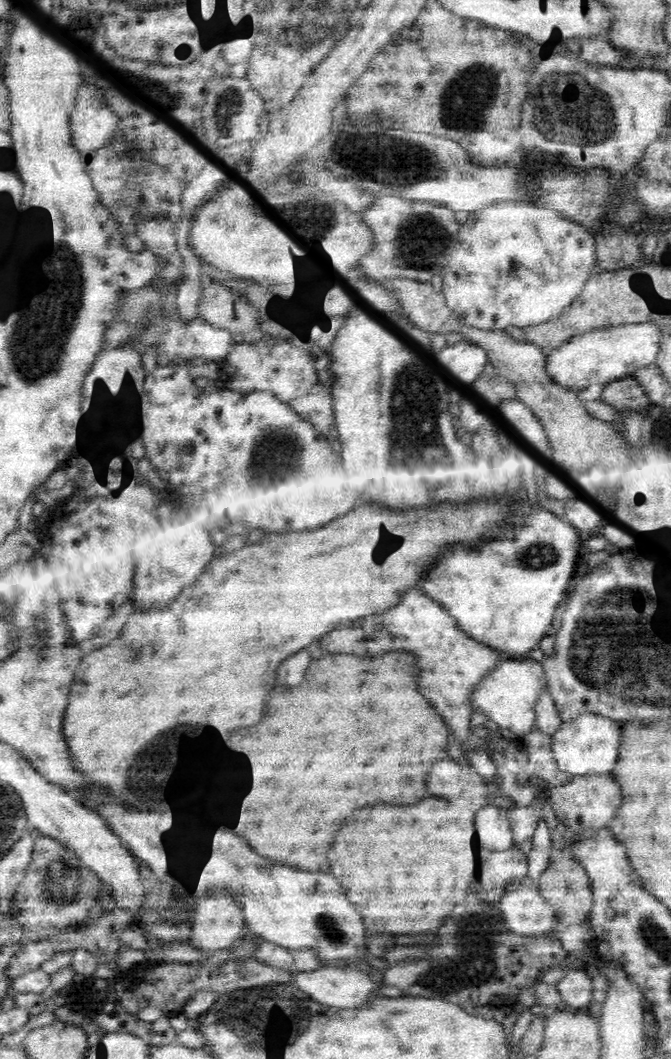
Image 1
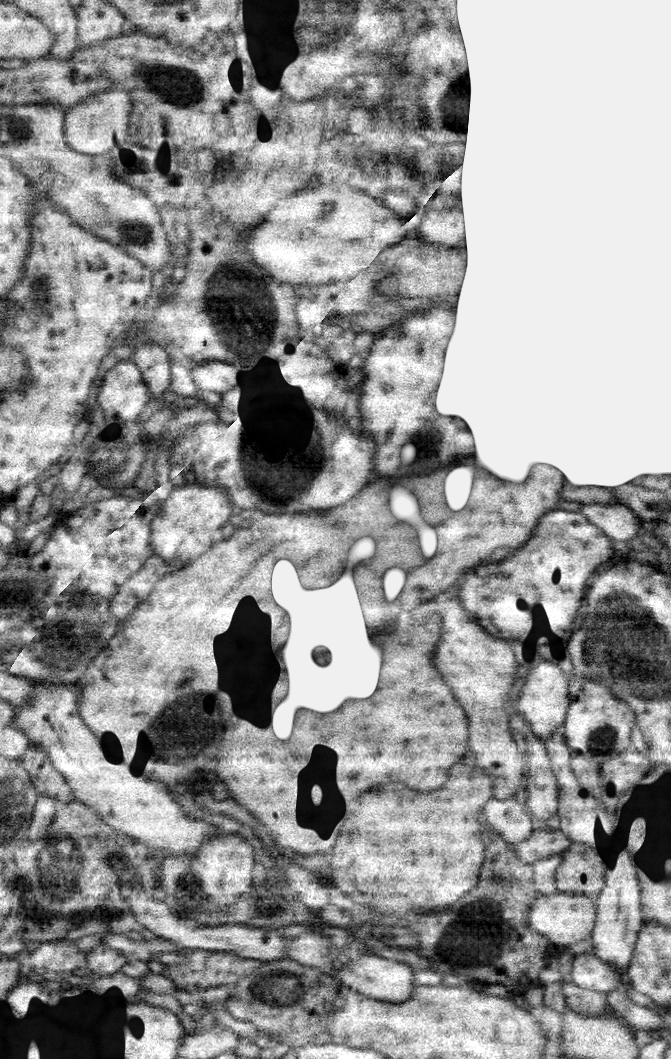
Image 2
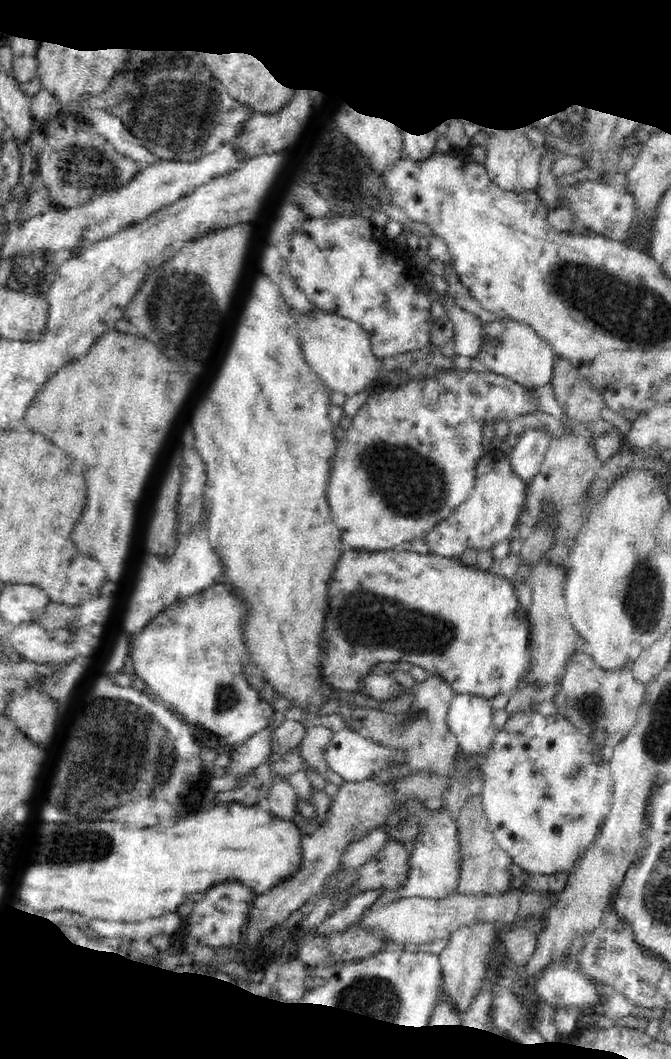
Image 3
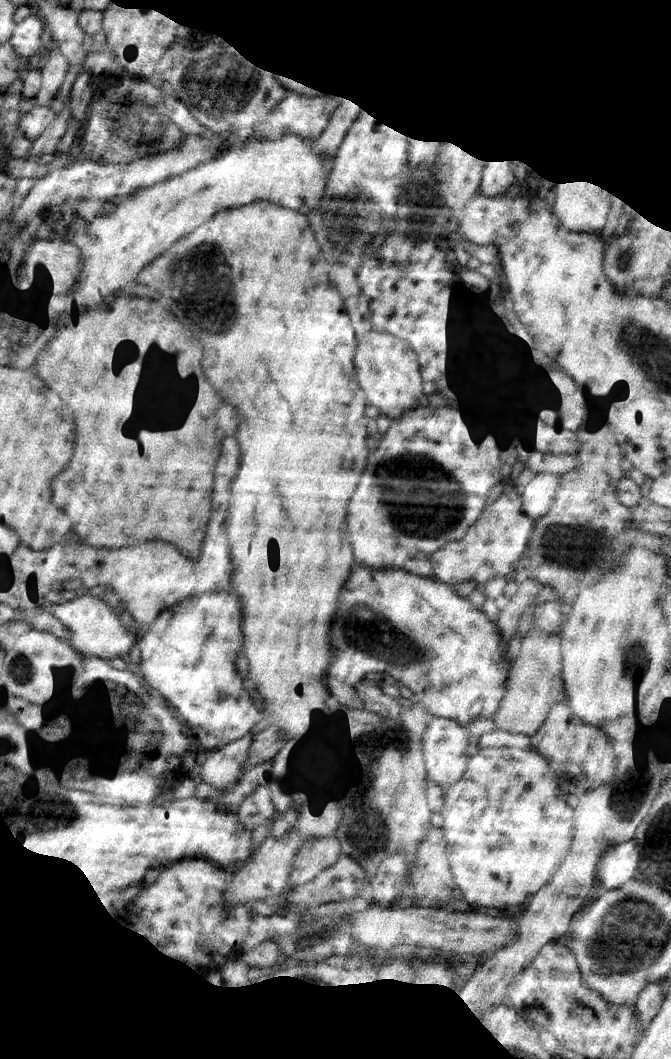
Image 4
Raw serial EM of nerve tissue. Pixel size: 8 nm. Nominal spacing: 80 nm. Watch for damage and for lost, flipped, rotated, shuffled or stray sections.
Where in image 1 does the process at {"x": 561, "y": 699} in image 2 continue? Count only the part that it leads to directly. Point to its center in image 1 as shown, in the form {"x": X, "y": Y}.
{"x": 510, "y": 697}

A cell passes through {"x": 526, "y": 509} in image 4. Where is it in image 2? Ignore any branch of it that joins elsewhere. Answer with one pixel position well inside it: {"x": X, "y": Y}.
{"x": 218, "y": 377}

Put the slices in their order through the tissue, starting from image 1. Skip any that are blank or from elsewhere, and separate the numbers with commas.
1, 3, 4, 2

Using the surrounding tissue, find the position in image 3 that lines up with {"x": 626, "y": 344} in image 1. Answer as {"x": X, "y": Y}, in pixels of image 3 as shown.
{"x": 437, "y": 876}

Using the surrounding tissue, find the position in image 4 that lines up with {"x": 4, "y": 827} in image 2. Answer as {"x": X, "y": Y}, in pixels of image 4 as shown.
{"x": 196, "y": 90}

